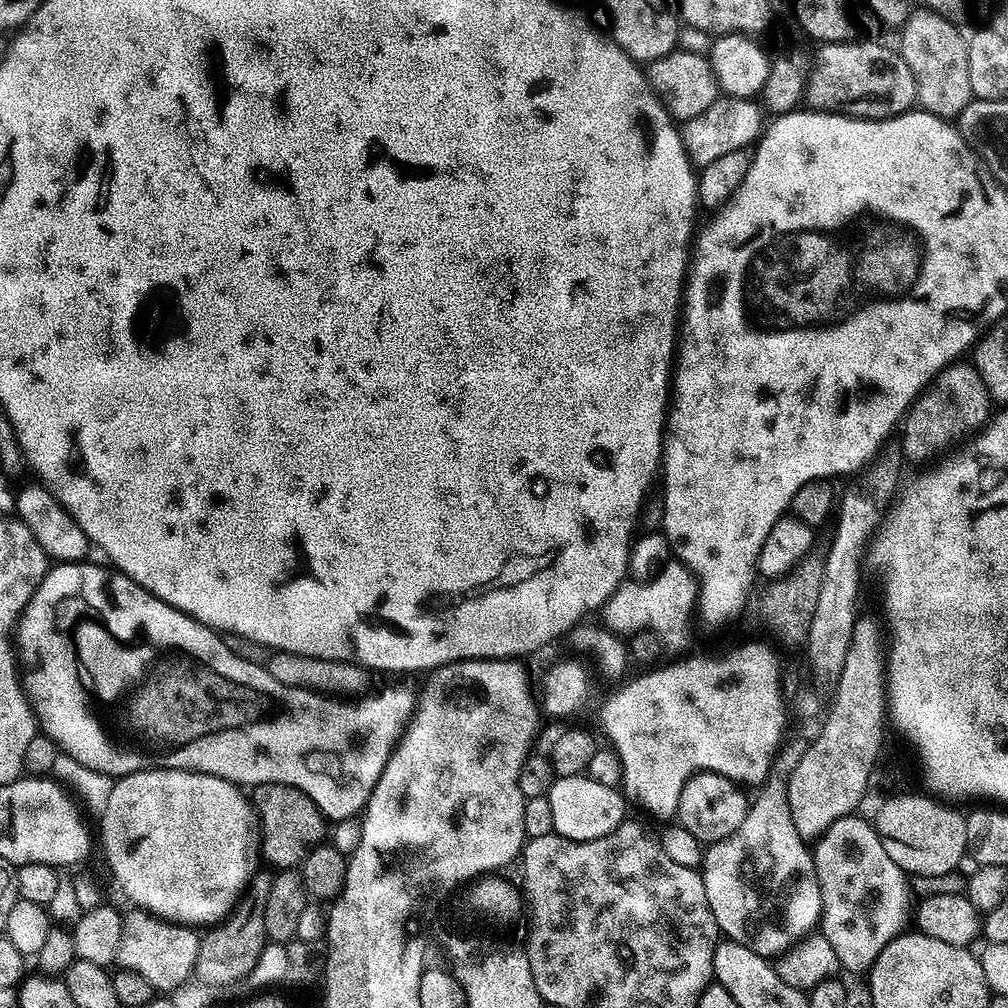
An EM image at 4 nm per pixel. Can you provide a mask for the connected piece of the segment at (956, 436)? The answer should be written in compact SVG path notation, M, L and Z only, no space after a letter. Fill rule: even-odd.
M964 363L949 364L942 369L909 408L902 424L902 456L905 461L913 460L916 464L924 464L932 459L935 461L989 423L994 412L994 401L988 395L988 387L982 382L976 367Z

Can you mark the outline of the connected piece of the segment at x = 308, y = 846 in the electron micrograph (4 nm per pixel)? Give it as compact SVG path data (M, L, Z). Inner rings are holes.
M258 784L251 789L250 799L252 807L256 809L258 821L258 839L262 849L263 859L273 864L276 870L292 870L303 864L304 859L316 847L323 845L326 840L326 821L324 815L314 806L314 802L302 790L292 784Z

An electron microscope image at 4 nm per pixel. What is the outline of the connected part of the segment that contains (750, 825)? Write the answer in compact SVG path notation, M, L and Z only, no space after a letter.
M769 775L766 783L759 789L760 797L751 801L742 826L738 826L738 830L734 830L734 834L730 834L725 840L707 845L702 865L706 902L710 902L710 910L721 933L727 939L753 948L759 956L765 958L779 958L793 944L803 940L819 925L824 910L813 849L794 826L788 805L789 785L776 775Z

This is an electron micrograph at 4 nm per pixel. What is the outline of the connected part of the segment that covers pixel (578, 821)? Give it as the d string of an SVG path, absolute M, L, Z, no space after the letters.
M587 774L553 779L547 797L554 813L553 833L571 840L602 838L626 819L626 797L623 791L620 788L604 786L602 782L594 782L594 778Z

